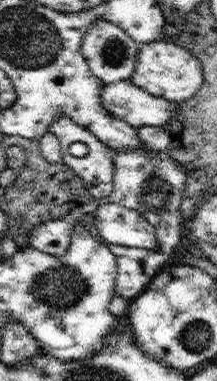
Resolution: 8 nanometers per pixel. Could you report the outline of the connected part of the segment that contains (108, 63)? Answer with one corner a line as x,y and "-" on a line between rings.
95,18
95,22
89,24
89,30
83,34
81,53
92,74
105,84
129,80
137,65
138,51
137,42
131,39
125,30
105,18

